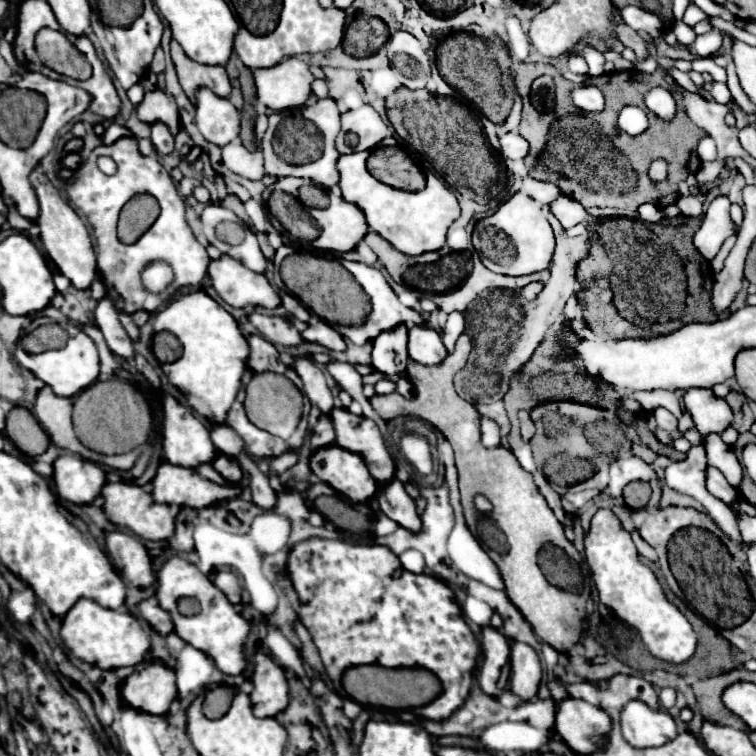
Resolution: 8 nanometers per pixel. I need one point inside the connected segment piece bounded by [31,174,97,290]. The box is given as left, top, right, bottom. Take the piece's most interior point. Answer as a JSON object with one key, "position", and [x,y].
{"position":[64,235]}

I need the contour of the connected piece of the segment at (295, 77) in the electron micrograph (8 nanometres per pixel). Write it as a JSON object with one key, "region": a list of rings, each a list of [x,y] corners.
{"region":[[[287,58],[271,68],[257,68],[253,70],[253,78],[257,86],[257,102],[277,112],[303,106],[313,82],[307,64],[297,58]]]}

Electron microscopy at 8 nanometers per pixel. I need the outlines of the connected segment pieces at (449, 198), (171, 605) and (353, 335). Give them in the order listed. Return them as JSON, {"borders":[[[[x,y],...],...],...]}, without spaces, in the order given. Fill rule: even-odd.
{"borders":[[[[353,152],[337,160],[337,170],[341,174],[339,186],[343,192],[343,198],[349,204],[355,204],[357,208],[361,208],[369,230],[375,230],[399,252],[407,256],[417,256],[423,252],[439,250],[445,244],[447,228],[459,216],[459,204],[453,192],[432,172],[426,174],[426,186],[419,192],[395,190],[391,186],[381,184],[377,178],[373,178],[367,172],[365,168],[367,158],[369,158],[369,152]]],[[[173,556],[171,560],[167,560],[163,564],[161,572],[157,574],[157,582],[159,582],[159,588],[157,588],[155,596],[161,604],[161,608],[165,608],[171,614],[171,620],[175,624],[175,632],[187,644],[191,644],[197,650],[211,656],[223,674],[233,674],[233,676],[241,674],[247,666],[243,646],[247,642],[251,624],[241,614],[235,612],[235,608],[227,600],[227,596],[203,572],[199,572],[199,568],[195,564],[179,558],[179,556]],[[183,596],[197,598],[201,604],[201,612],[195,616],[179,614],[177,600]]],[[[341,258],[341,264],[355,276],[355,280],[357,280],[357,282],[361,284],[361,288],[367,292],[367,296],[371,298],[371,308],[373,308],[373,312],[371,312],[367,324],[363,324],[363,326],[335,326],[335,330],[337,330],[345,340],[351,340],[353,344],[363,346],[367,340],[375,340],[381,332],[391,332],[391,330],[397,328],[399,324],[415,324],[415,326],[425,326],[425,328],[429,328],[429,322],[423,320],[423,316],[421,316],[417,310],[407,308],[407,306],[403,306],[403,304],[399,302],[397,294],[391,290],[391,286],[387,284],[385,276],[383,276],[377,268],[371,268],[371,266],[361,264],[361,262],[349,262],[349,260],[343,260],[343,258]]]]}

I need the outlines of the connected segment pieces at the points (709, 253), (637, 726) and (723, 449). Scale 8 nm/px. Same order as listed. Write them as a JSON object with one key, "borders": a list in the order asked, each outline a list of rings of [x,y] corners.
{"borders":[[[[715,196],[709,202],[703,224],[695,234],[695,246],[707,260],[713,260],[725,238],[733,234],[735,226],[729,218],[729,206],[731,202],[727,196]]],[[[629,700],[621,712],[623,738],[635,748],[661,746],[677,736],[677,726],[667,712],[653,710],[641,700]]],[[[715,433],[705,438],[705,448],[708,464],[719,469],[731,486],[737,486],[743,470],[733,448],[731,449],[722,441],[720,435]]]]}

